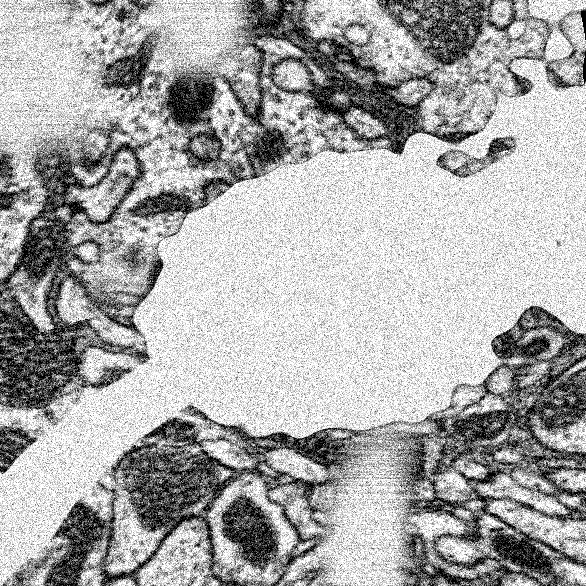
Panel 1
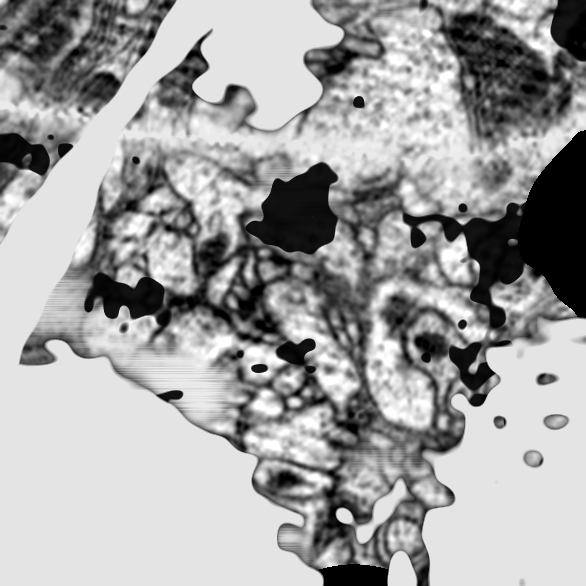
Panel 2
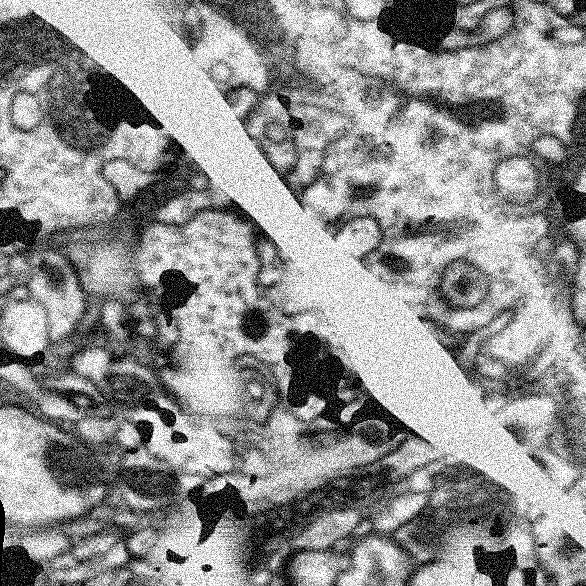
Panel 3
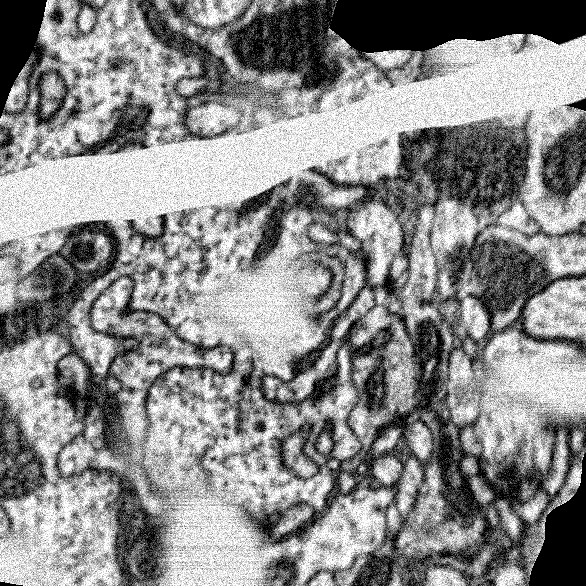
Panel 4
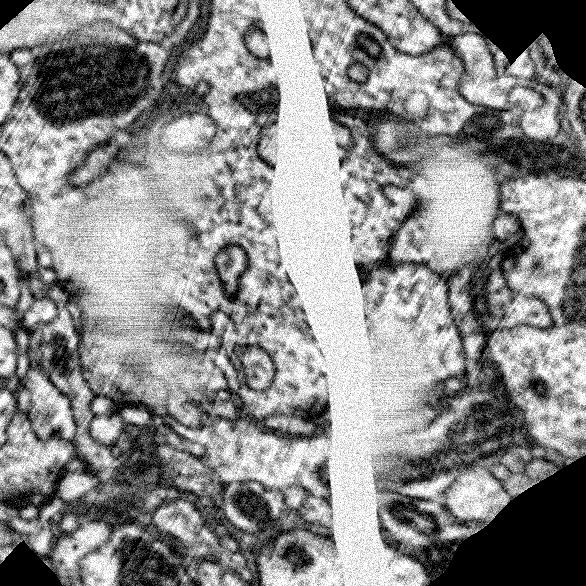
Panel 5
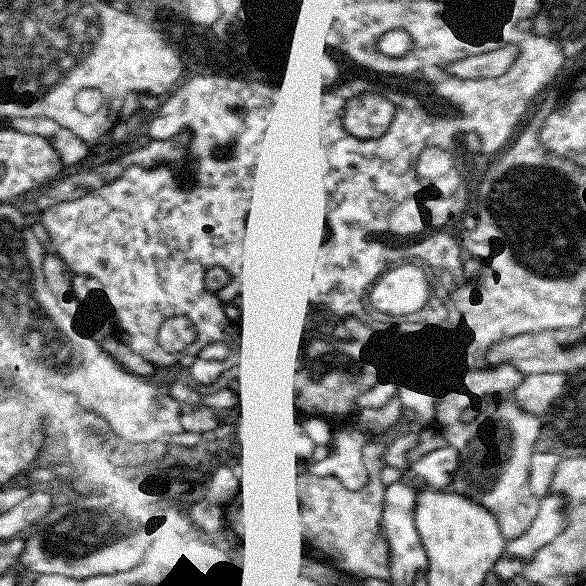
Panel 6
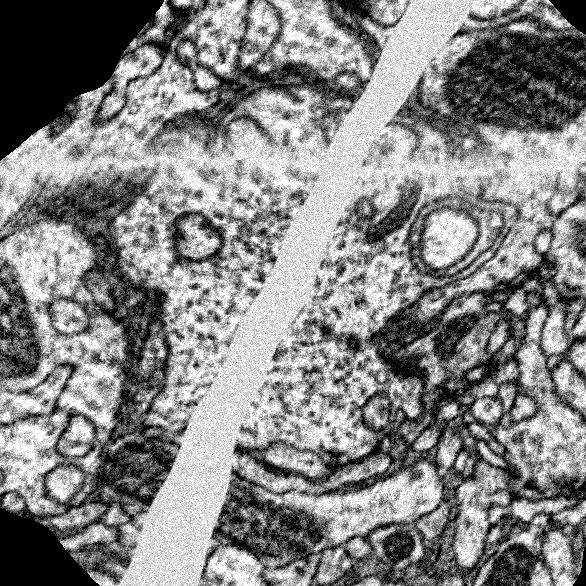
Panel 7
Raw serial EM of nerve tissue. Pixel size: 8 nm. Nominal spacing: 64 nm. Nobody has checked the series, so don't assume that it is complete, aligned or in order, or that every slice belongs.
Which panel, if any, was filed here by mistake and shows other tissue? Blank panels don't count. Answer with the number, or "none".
2

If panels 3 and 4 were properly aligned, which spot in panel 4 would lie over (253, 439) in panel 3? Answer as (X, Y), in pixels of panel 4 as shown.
(365, 461)

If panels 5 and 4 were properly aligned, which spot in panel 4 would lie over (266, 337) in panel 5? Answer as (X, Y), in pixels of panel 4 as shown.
(271, 432)

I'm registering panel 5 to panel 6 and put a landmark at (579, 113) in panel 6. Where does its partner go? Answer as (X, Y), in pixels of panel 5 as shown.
(156, 3)

